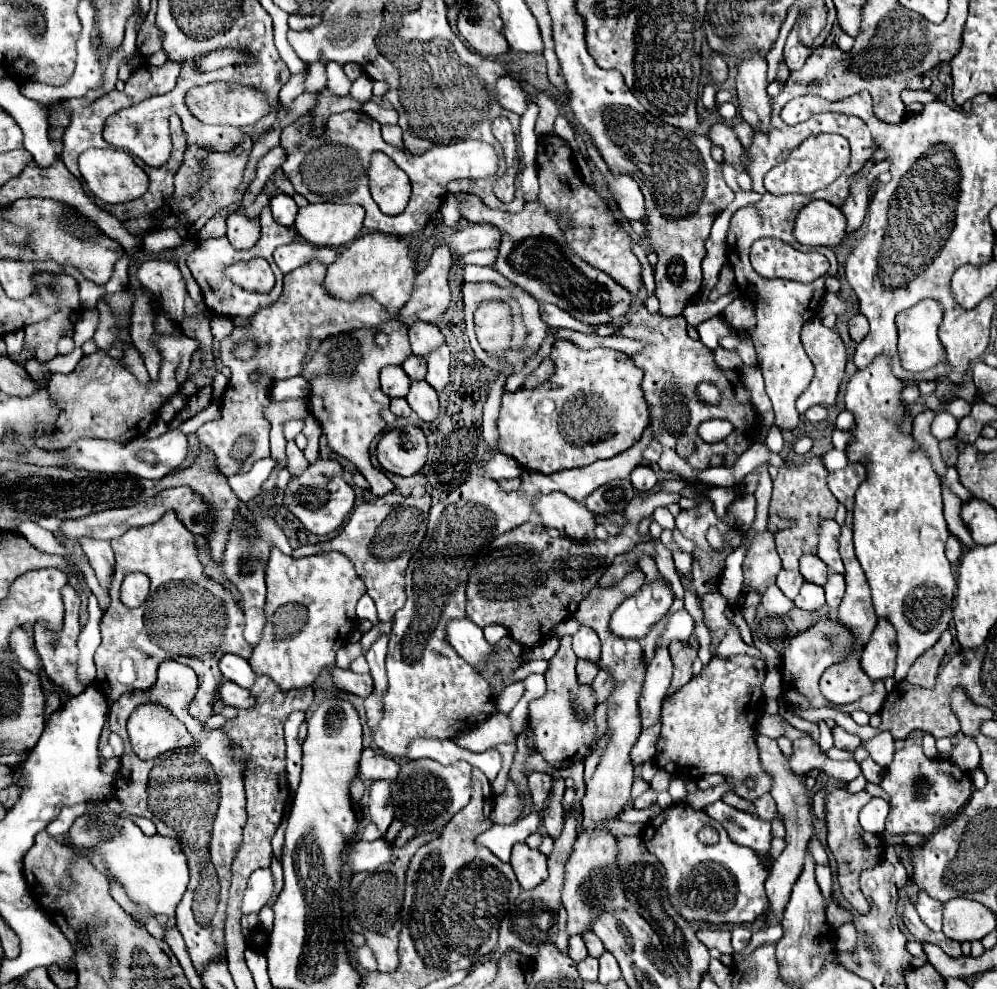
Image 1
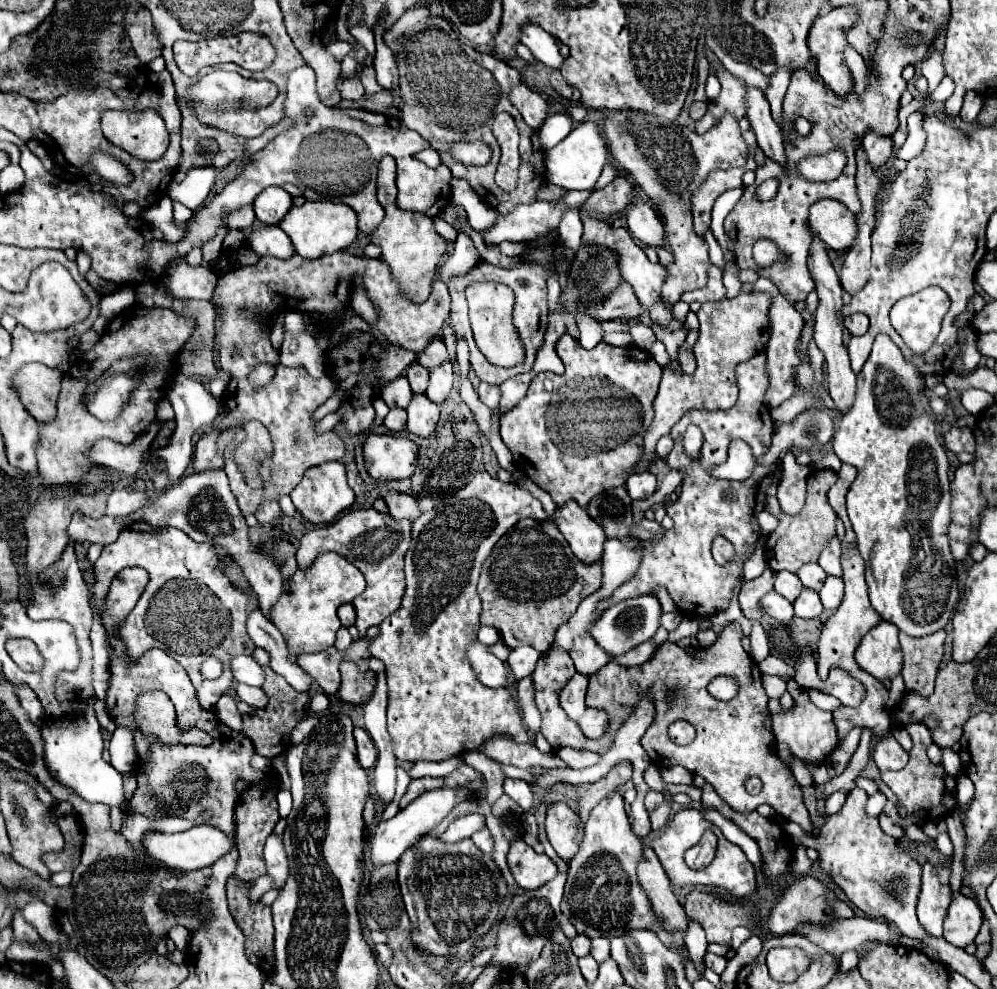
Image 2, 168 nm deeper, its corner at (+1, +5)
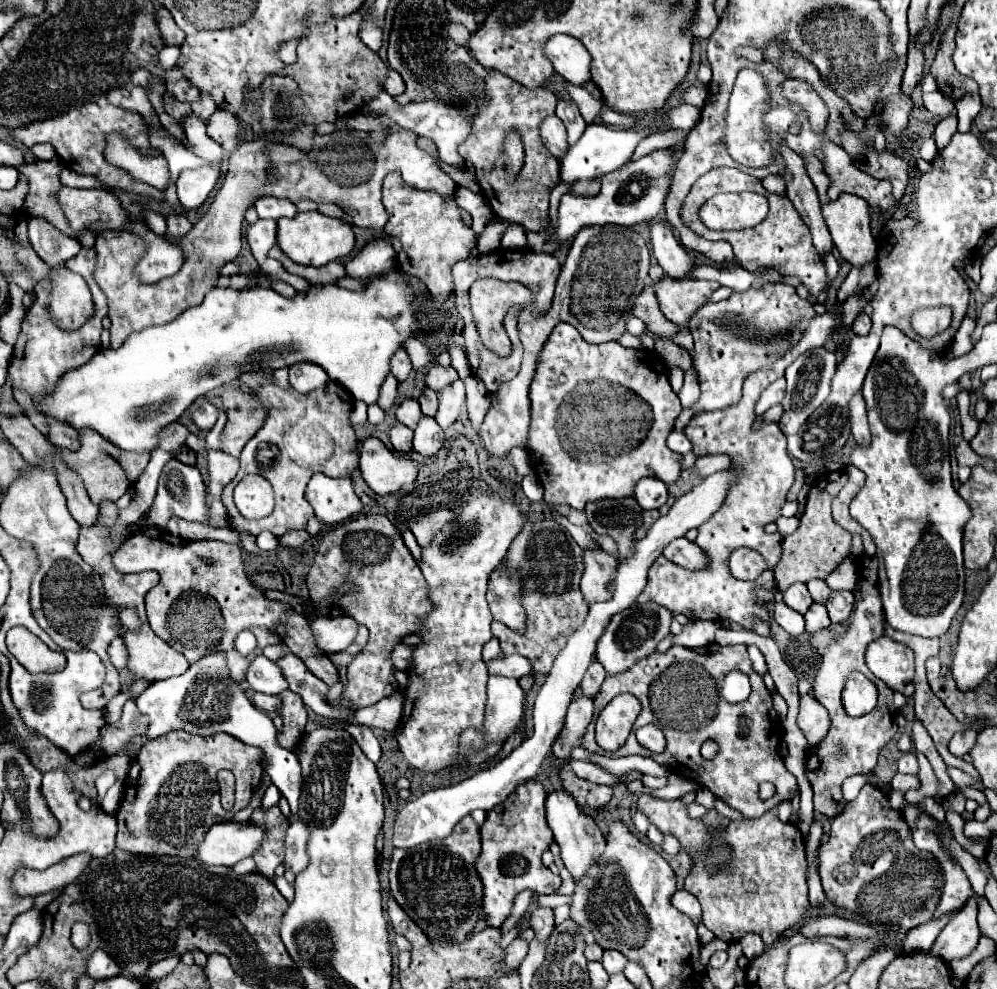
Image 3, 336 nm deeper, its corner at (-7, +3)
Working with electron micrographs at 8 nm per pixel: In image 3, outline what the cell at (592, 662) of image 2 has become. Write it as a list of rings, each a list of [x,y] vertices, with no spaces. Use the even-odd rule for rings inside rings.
[[[594,660],[594,662],[590,664],[590,668],[588,668],[584,680],[582,680],[582,686],[580,686],[580,688],[582,688],[582,694],[588,696],[588,698],[596,698],[600,686],[602,686],[602,682],[604,682],[604,678],[606,678],[606,670],[602,668],[600,662]]]

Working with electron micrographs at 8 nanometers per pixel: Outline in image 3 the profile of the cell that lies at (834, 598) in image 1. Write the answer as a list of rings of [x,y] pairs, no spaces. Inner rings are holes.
[[[832,592],[826,602],[826,610],[828,610],[832,624],[846,622],[854,610],[854,594],[852,592]]]

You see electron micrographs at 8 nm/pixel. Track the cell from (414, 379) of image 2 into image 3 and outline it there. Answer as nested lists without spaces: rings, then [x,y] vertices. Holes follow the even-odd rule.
[[[426,388],[422,392],[422,396],[418,398],[418,402],[420,402],[420,408],[422,408],[422,414],[424,416],[430,416],[430,418],[436,416],[436,412],[438,412],[438,398],[436,398],[436,392],[434,390]]]

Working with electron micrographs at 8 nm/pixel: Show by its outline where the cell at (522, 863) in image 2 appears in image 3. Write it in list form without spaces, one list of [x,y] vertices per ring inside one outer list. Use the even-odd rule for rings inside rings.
[[[528,780],[510,794],[510,800],[486,812],[486,820],[480,826],[482,852],[478,856],[478,876],[482,876],[484,886],[482,914],[492,928],[502,928],[512,912],[516,894],[522,890],[530,888],[536,894],[554,894],[560,888],[560,876],[552,874],[540,860],[542,852],[554,842],[544,816],[544,800],[546,792],[542,784],[538,780]]]

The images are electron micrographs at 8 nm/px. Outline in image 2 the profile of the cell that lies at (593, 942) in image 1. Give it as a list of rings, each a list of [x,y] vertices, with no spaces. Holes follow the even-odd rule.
[[[602,936],[600,938],[592,938],[592,950],[590,950],[590,954],[598,962],[608,960],[610,958],[610,944],[608,944],[608,940],[602,938]]]

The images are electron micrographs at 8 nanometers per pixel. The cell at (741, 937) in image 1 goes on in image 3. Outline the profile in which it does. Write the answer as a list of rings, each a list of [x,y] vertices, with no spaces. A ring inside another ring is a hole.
[[[756,934],[744,936],[744,938],[740,940],[740,946],[742,946],[742,954],[744,954],[748,960],[752,960],[752,958],[756,958],[756,956],[760,956],[760,954],[764,952],[764,942],[762,942],[762,938],[756,936]]]

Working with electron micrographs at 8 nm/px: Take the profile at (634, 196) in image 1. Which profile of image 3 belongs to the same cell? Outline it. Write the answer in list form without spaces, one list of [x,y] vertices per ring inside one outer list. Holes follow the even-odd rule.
[[[654,222],[650,226],[650,242],[652,242],[652,252],[666,276],[674,280],[688,278],[690,270],[694,268],[694,254],[682,248],[682,244],[674,238],[666,222]]]

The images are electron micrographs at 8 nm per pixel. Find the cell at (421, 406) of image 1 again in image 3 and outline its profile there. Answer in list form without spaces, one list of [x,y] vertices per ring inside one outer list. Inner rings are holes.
[[[422,416],[422,420],[418,422],[418,428],[414,430],[414,450],[424,456],[436,456],[438,450],[444,444],[444,432],[442,428],[436,424],[436,420]]]

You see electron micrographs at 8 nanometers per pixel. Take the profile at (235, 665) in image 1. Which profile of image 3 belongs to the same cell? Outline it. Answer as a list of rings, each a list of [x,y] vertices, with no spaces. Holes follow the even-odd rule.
[[[258,656],[252,662],[246,680],[250,682],[250,688],[254,692],[262,692],[262,694],[280,694],[288,688],[286,678],[282,676],[278,664],[268,660],[266,656]]]

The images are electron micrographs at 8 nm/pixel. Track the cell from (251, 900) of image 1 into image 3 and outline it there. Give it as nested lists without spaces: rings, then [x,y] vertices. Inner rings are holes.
[[[294,820],[286,834],[286,858],[284,858],[284,864],[290,866],[294,874],[306,870],[306,866],[310,864],[310,858],[306,852],[308,838],[310,838],[310,830],[306,828],[306,824],[300,820]]]

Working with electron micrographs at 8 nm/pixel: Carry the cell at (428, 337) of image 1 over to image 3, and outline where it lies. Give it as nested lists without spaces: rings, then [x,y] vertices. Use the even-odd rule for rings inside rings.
[[[434,364],[426,374],[426,386],[434,392],[440,392],[442,388],[450,386],[454,380],[458,380],[458,374],[452,366],[438,366]]]

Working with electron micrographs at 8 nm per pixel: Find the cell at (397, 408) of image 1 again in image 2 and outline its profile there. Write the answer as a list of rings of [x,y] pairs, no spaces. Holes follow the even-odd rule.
[[[394,406],[394,408],[388,412],[384,424],[386,424],[392,432],[402,432],[404,426],[406,426],[406,410]]]

